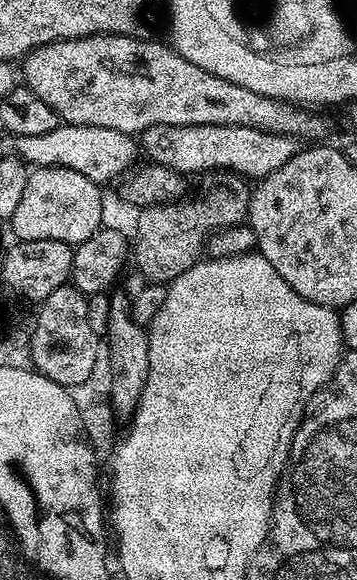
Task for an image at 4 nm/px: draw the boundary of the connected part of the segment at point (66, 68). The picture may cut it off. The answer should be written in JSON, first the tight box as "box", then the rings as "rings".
{"box":[23,34,328,140],"rings":[[[91,34],[85,38],[67,38],[61,42],[51,42],[32,50],[23,59],[24,78],[23,85],[29,86],[54,112],[69,126],[93,126],[94,128],[114,128],[114,132],[131,134],[133,136],[143,135],[145,130],[155,126],[205,126],[206,124],[222,124],[223,126],[241,126],[242,128],[258,128],[262,132],[274,132],[282,136],[290,136],[297,140],[312,138],[308,140],[324,140],[328,134],[328,122],[320,114],[315,114],[315,109],[305,108],[295,102],[284,102],[280,98],[262,96],[258,92],[250,92],[250,88],[242,88],[242,84],[234,84],[230,80],[222,80],[222,76],[214,76],[214,72],[206,72],[198,68],[198,64],[190,64],[180,53],[172,49],[171,45],[160,42],[143,42],[140,36],[131,34]]]}

